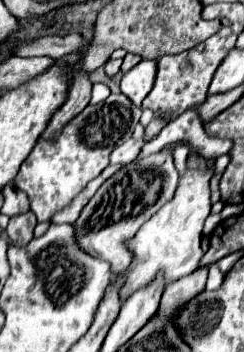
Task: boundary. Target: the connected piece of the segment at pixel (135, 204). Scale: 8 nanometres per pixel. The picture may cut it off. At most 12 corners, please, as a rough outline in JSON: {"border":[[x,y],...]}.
{"border":[[171,154],[131,162],[81,210],[77,246],[129,268],[123,240],[165,206]]}

